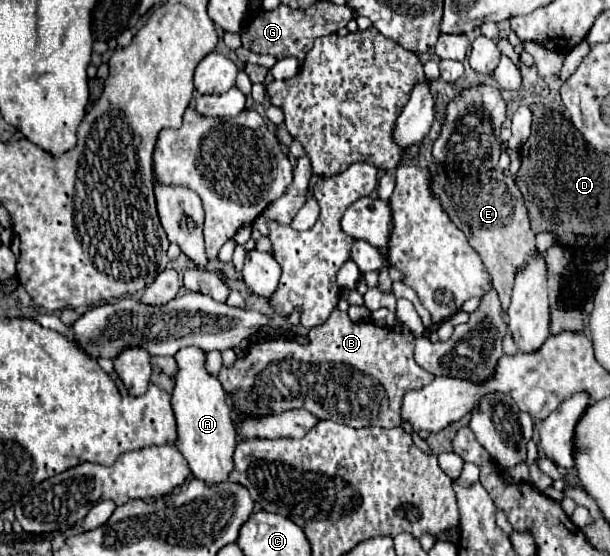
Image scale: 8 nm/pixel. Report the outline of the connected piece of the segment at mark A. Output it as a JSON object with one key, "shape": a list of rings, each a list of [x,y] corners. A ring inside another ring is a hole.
{"shape":[[[181,348],[175,354],[177,374],[175,386],[171,392],[171,404],[177,418],[177,448],[189,462],[189,468],[195,478],[205,480],[207,484],[217,484],[227,480],[233,470],[233,450],[237,444],[237,432],[233,422],[231,406],[227,404],[225,390],[219,378],[211,376],[205,368],[205,352],[191,348]]]}

